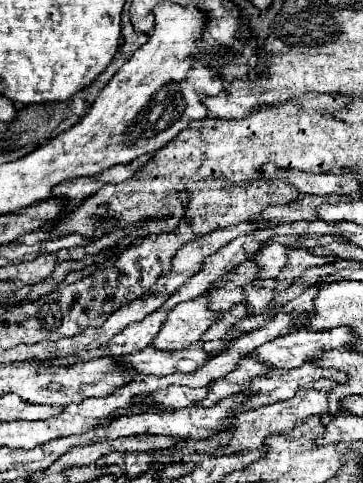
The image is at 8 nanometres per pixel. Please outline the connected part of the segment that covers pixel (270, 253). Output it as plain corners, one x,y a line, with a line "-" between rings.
273,242
271,246
265,246
263,250
259,250
253,260
259,268
259,274
257,274
259,278
275,278
287,264
287,248
281,246
279,242

